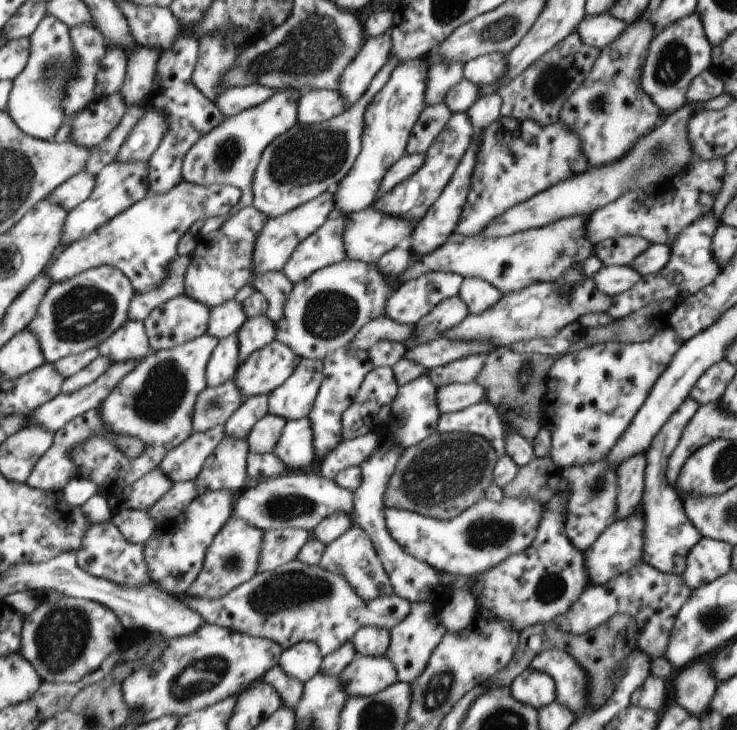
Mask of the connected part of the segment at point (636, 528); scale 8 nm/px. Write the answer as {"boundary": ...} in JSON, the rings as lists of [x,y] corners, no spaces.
{"boundary":[[[636,510],[630,518],[624,518],[616,524],[610,524],[606,532],[600,534],[600,538],[583,552],[583,565],[585,566],[588,582],[592,585],[606,584],[612,578],[625,573],[638,562],[642,562],[644,548],[644,514]]]}

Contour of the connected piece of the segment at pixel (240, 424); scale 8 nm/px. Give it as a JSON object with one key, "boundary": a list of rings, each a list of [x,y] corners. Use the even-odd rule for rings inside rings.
{"boundary":[[[256,395],[245,399],[238,410],[225,422],[224,437],[247,437],[253,426],[269,414],[268,397],[269,395]]]}

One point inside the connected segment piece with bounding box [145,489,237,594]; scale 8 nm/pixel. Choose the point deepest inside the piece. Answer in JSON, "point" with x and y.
{"point":[175,552]}

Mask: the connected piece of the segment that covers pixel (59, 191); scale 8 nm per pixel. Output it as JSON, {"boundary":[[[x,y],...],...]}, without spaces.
{"boundary":[[[82,171],[54,189],[48,197],[53,203],[58,203],[63,209],[71,211],[92,194],[94,187],[95,176]]]}

